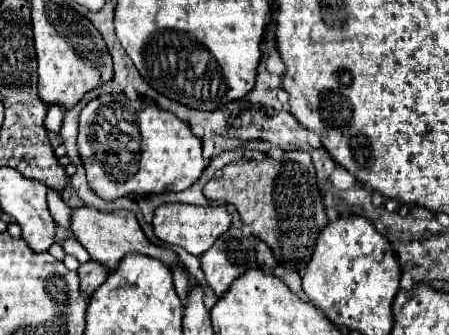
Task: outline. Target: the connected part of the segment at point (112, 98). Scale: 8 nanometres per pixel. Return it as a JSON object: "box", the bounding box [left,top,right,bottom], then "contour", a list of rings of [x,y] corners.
{"box":[77,93,205,201],"contour":[[[105,93],[83,105],[77,147],[89,187],[105,201],[133,193],[185,191],[205,169],[201,139],[191,133],[185,121],[155,103],[137,111],[123,93]]]}

